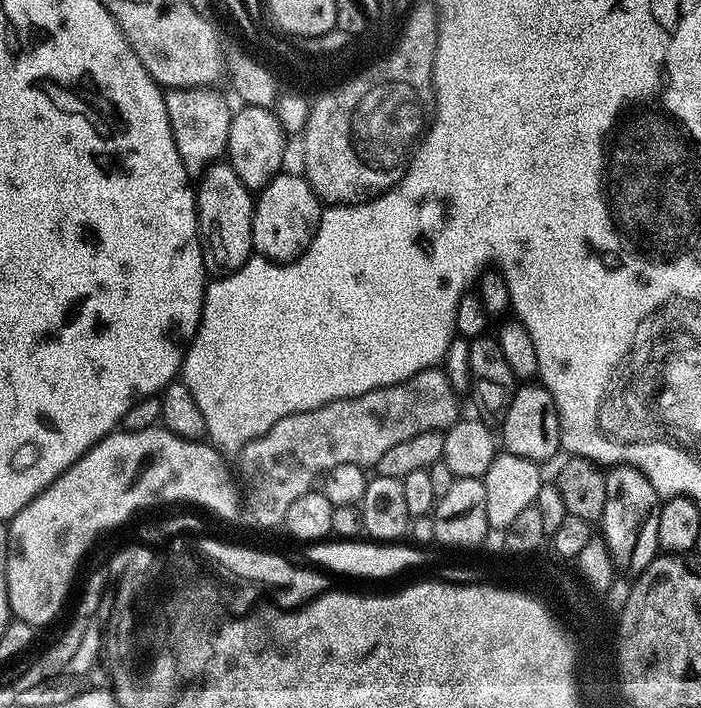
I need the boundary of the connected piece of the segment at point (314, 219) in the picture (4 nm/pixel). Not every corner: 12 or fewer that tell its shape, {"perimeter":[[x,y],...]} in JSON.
{"perimeter":[[303,175],[276,176],[252,206],[252,247],[297,260],[322,201]]}

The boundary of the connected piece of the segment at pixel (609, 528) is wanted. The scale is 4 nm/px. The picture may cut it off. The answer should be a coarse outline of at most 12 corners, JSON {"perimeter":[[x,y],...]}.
{"perimeter":[[628,464],[604,477],[599,531],[617,569],[661,551],[662,497]]}

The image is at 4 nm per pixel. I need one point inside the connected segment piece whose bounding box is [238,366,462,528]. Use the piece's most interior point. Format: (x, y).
(276, 468)

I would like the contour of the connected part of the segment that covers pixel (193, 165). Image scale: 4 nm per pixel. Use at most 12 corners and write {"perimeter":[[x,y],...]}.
{"perimeter":[[216,90],[165,93],[192,176],[225,153],[233,111]]}

